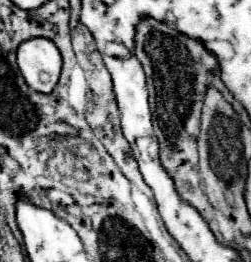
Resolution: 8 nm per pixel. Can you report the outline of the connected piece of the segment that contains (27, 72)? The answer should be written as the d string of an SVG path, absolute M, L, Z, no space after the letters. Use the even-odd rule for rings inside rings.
M29 38L17 48L17 62L25 82L37 92L51 92L59 80L61 54L49 38Z

